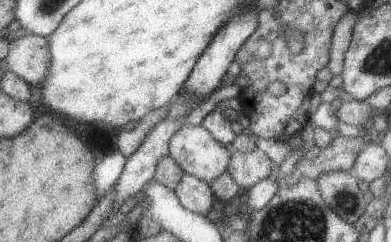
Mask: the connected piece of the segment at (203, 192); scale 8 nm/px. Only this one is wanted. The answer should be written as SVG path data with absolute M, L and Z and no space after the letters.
M185 173L181 176L179 184L175 186L174 193L179 204L185 210L200 215L206 215L215 201L215 196L213 196L209 185L201 182L199 178Z

